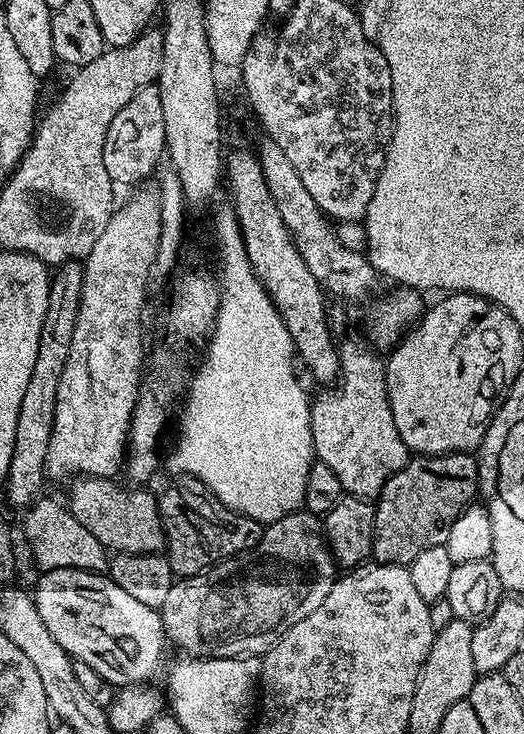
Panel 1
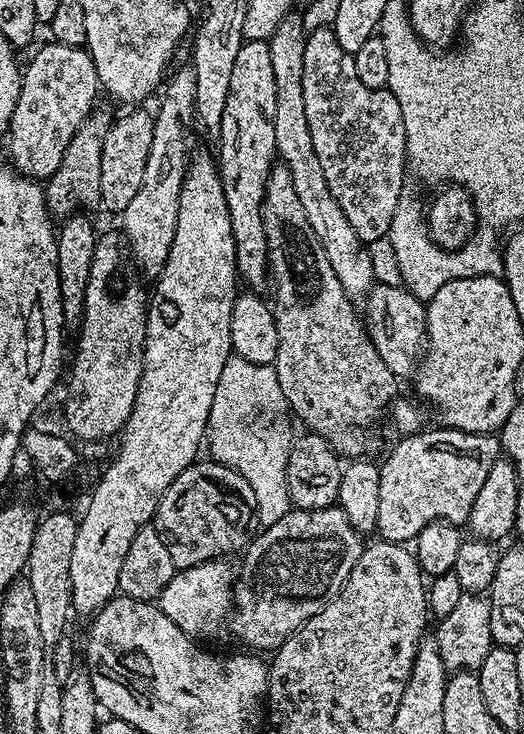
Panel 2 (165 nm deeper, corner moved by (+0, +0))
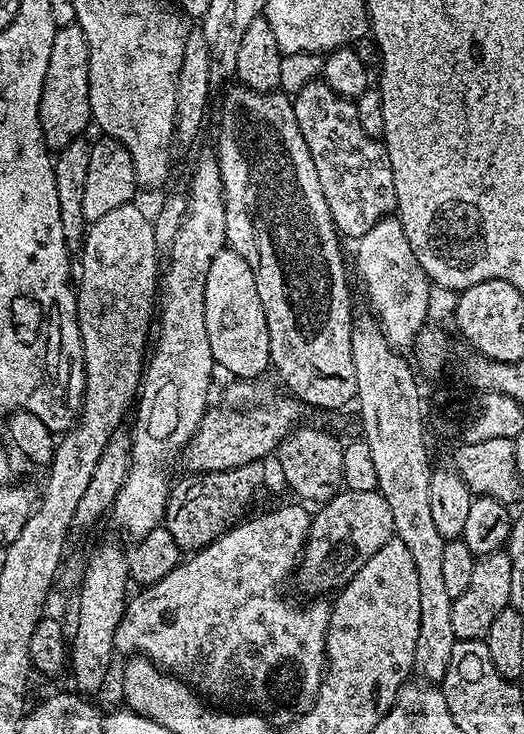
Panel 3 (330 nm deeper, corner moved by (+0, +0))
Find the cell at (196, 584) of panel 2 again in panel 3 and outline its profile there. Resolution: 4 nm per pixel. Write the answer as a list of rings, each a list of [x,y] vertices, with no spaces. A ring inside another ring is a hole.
[[[292,503],[296,504],[284,504],[262,516],[241,519],[217,540],[189,555],[166,578],[141,587],[137,591],[140,593],[124,605],[115,651],[145,656],[216,706],[232,706],[237,700],[248,707],[245,709],[269,714],[290,703],[292,696],[316,697],[326,667],[324,643],[330,604],[327,599],[316,598],[308,602],[312,604],[299,608],[280,593],[284,579],[287,576],[289,579],[297,567],[304,541],[308,539],[308,527],[312,525],[309,509],[303,503]],[[212,640],[214,652],[208,652]]]

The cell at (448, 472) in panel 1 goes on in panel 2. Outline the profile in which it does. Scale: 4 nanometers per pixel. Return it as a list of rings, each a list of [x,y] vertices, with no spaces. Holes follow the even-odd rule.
[[[436,426],[433,432],[421,430],[399,437],[400,441],[392,448],[392,453],[379,465],[380,481],[378,482],[378,522],[376,532],[379,539],[388,540],[392,544],[407,545],[415,541],[416,536],[430,526],[435,520],[445,520],[448,524],[464,526],[468,523],[468,515],[474,506],[474,498],[478,498],[478,490],[482,490],[482,482],[486,482],[486,474],[497,462],[502,452],[502,445],[495,435],[478,432],[463,432],[457,428]]]

